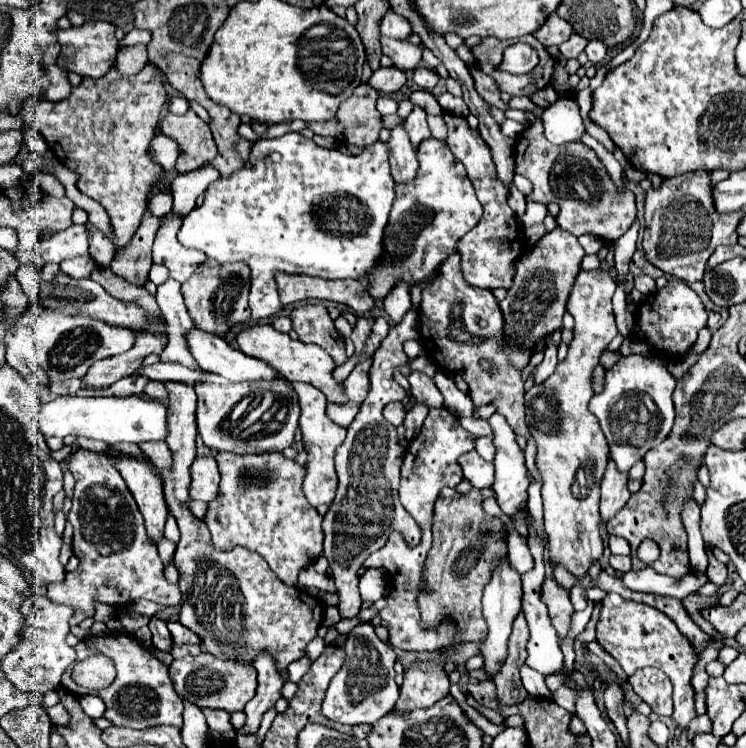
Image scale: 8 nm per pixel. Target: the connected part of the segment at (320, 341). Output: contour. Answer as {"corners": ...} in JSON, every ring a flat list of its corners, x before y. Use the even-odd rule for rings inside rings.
{"corners":[[322,304,298,306,292,310,290,320,292,320,292,328,296,330,300,342,316,344,316,346,324,348,338,366,346,362,344,338,334,328,334,322,328,316,326,306,322,306]]}

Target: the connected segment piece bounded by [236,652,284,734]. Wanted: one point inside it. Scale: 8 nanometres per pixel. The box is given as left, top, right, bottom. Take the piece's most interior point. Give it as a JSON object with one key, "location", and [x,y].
{"location":[270,682]}

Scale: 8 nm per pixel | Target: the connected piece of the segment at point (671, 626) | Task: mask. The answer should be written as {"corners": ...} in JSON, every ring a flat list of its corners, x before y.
{"corners":[[606,594,606,598,602,600,600,620,596,624,596,640,610,656,614,656,620,662,626,676,632,676,640,668,654,666,670,678,674,686,672,718,678,726,686,728,690,720,696,718,694,690,690,684,692,670,696,666,696,654,692,650,690,640,678,630,678,626,664,612,640,602,624,600,618,594]]}

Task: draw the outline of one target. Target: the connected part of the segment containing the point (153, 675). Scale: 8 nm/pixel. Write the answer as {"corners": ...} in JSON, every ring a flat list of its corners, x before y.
{"corners":[[104,634,104,636,92,636,88,640,82,640,74,646,76,650,76,662,84,660,94,654,104,654,112,660,116,660,118,676,114,684,108,688,96,692,106,704,106,718,114,722,114,726,128,726,128,728,148,728,158,724,172,724,182,726,182,700,176,696,176,690,172,688,172,680,168,676,168,670,150,654,146,652,140,642,128,634]]}

